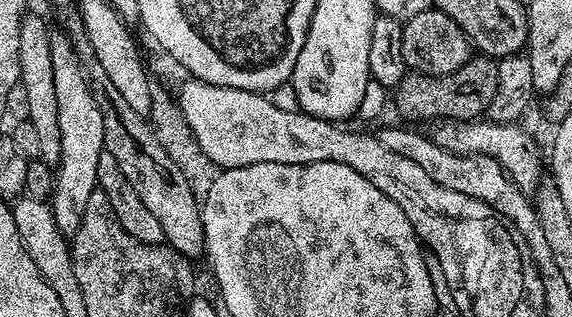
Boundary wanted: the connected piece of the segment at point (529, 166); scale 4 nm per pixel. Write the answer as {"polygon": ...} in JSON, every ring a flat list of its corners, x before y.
{"polygon":[[442,121,435,127,438,128,435,129,434,133,432,132,432,140,437,147,443,147,457,155,487,155,492,157,506,170,506,174,514,180,514,183,522,191,533,192,537,188,538,183,544,178,542,159,538,156,538,147,534,144,534,139,528,132,521,131,521,126,512,123,492,123,489,121]]}

